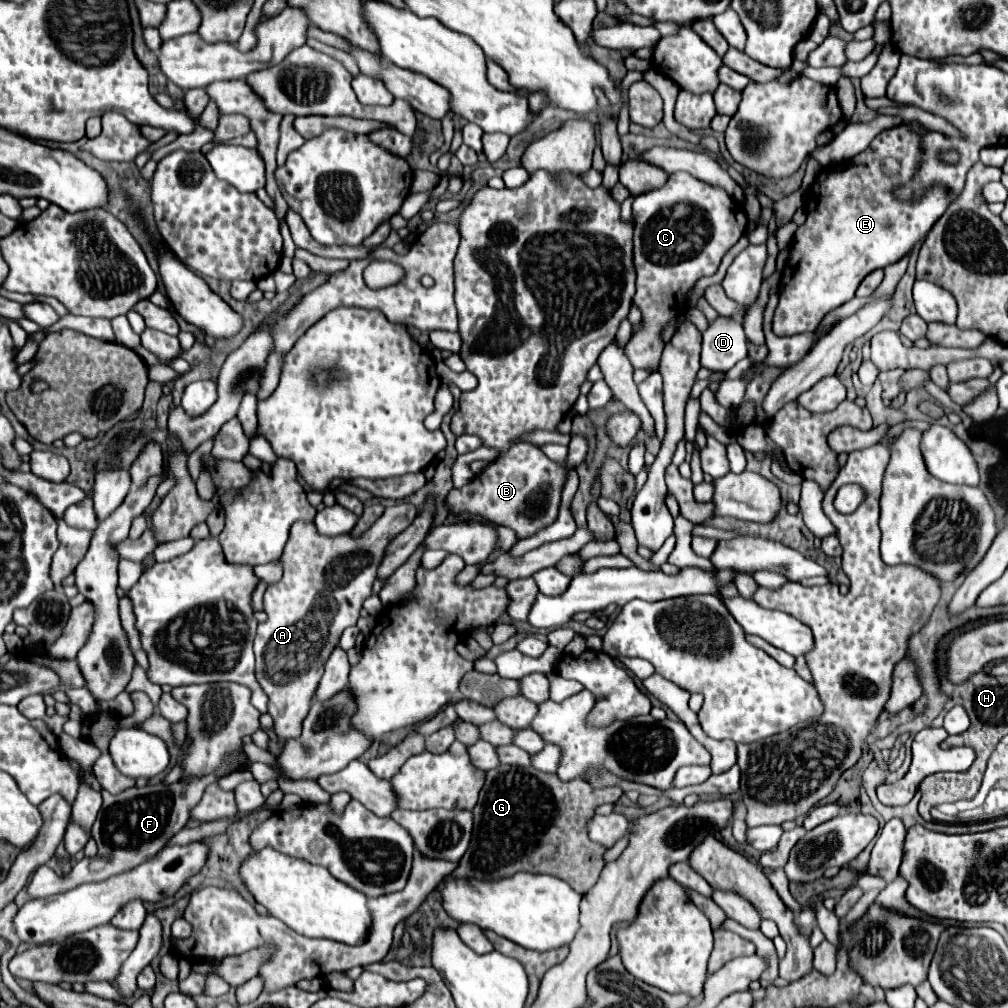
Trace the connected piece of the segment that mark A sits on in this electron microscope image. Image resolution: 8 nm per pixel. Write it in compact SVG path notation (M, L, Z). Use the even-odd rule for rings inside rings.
M398 502L394 506L388 506L386 512L374 522L372 528L368 528L362 536L354 538L352 534L326 538L320 536L314 530L314 522L298 520L290 528L290 538L284 546L282 556L278 562L282 564L282 578L266 588L264 594L264 612L268 614L268 620L258 624L256 638L254 638L254 652L256 652L256 678L262 690L272 698L272 720L274 720L274 732L280 738L296 738L300 736L302 720L306 718L314 690L318 686L318 680L324 672L324 662L336 648L340 634L344 628L354 626L364 598L372 596L372 584L376 580L376 572L384 560L384 550L388 544L404 532L412 524L416 516L414 504Z

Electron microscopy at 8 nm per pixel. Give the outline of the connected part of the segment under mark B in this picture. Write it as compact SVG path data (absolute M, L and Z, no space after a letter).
M520 442L514 444L504 456L498 456L482 474L474 476L468 486L462 490L452 490L446 502L448 508L458 516L480 518L496 526L508 526L518 534L518 538L526 538L556 520L564 480L564 466L552 462L540 448Z

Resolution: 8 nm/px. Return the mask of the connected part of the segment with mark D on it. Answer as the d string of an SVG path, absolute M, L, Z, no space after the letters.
M718 316L702 332L702 366L714 372L728 372L748 356L748 338L742 322Z

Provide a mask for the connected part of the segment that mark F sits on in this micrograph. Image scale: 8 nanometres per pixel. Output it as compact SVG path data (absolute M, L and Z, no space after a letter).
M210 772L204 776L188 776L170 786L156 784L156 786L144 786L144 788L128 788L114 796L110 792L102 792L104 804L92 826L92 838L98 842L98 854L94 858L84 858L78 864L74 864L68 876L58 876L52 868L40 866L28 884L28 894L32 898L46 898L52 894L62 894L84 882L100 882L110 876L122 874L134 868L136 864L142 864L148 856L154 856L160 848L164 848L166 842L178 830L184 828L184 824L190 818L190 810L202 800L204 790L216 778L218 774Z

